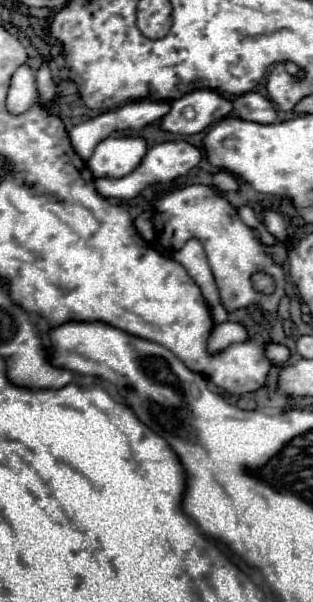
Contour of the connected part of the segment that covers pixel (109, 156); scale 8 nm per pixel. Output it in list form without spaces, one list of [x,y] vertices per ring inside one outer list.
[[[110,136],[102,140],[86,162],[94,176],[120,178],[130,174],[146,156],[148,144],[142,136]]]

